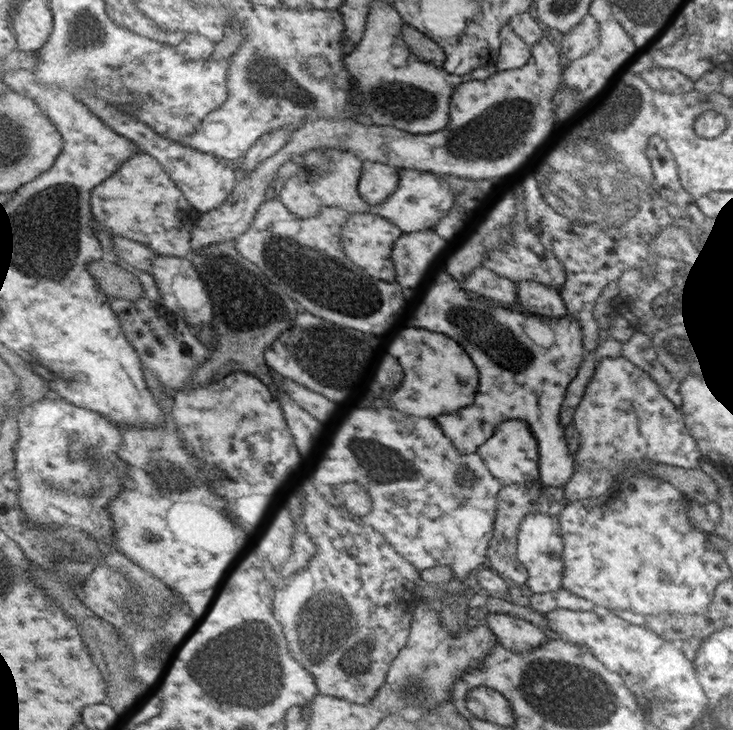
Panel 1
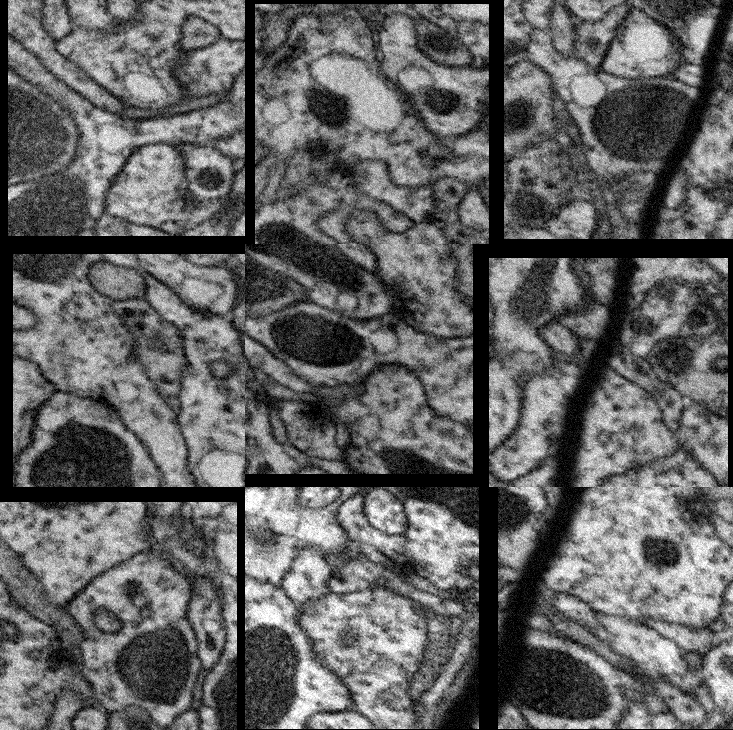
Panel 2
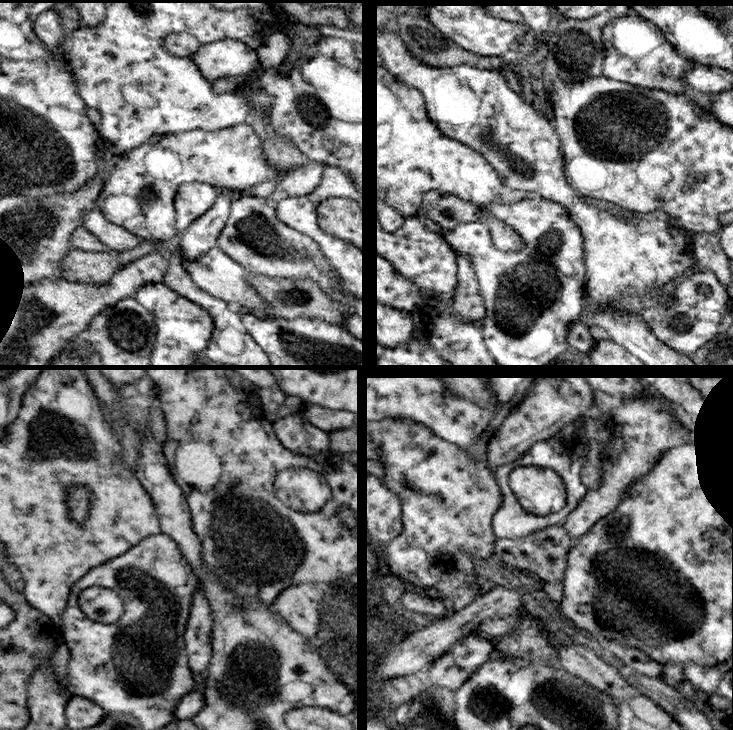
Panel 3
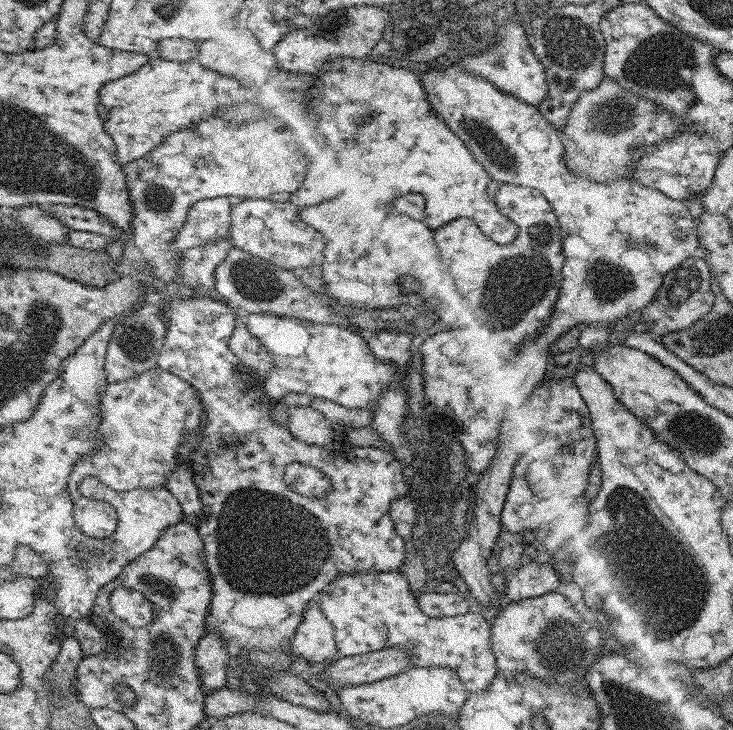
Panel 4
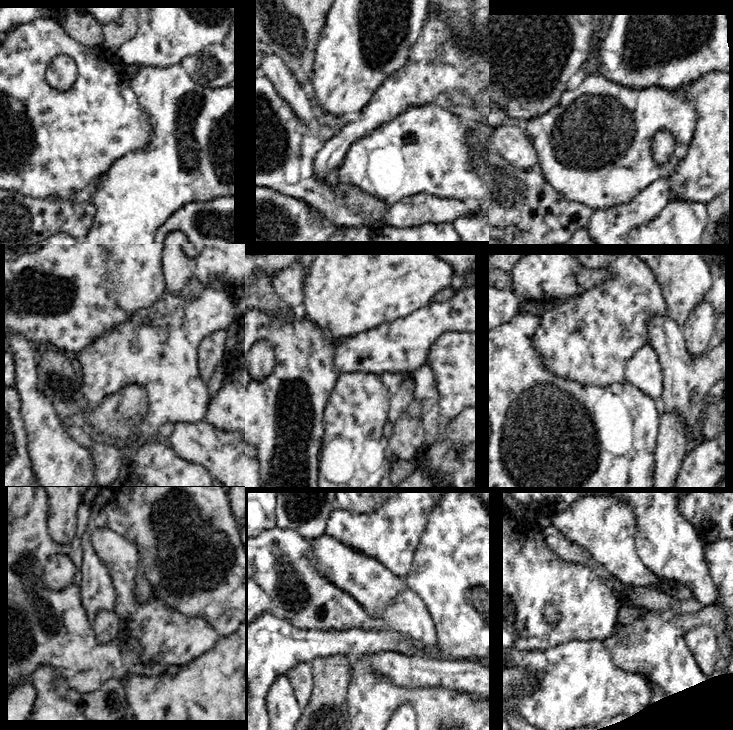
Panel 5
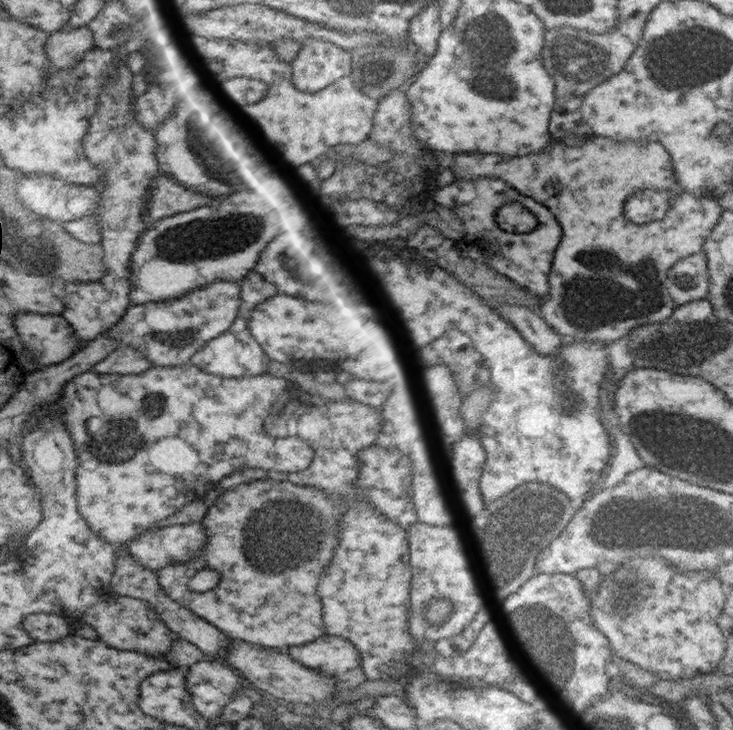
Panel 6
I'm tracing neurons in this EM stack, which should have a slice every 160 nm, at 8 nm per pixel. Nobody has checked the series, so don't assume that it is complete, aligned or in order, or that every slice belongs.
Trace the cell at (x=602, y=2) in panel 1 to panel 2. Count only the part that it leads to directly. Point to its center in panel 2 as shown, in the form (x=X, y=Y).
(x=644, y=49)

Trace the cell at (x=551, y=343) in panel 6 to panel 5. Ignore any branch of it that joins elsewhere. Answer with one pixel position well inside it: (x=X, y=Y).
(x=523, y=32)

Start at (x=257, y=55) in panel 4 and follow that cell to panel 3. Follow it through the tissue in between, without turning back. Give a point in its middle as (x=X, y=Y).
(x=228, y=57)

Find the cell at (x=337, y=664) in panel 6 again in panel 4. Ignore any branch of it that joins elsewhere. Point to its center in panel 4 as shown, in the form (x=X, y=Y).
(x=315, y=641)

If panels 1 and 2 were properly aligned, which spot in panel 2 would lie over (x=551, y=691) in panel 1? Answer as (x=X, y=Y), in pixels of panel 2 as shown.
(x=534, y=682)

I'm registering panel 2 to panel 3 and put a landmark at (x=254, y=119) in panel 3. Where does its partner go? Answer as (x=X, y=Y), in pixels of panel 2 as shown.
(x=277, y=124)

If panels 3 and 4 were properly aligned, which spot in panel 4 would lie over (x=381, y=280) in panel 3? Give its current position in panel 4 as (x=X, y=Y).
(x=375, y=280)

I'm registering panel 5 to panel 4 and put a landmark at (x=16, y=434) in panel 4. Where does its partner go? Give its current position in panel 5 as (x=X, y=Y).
(x=517, y=705)

